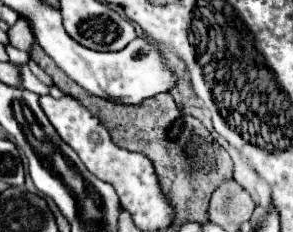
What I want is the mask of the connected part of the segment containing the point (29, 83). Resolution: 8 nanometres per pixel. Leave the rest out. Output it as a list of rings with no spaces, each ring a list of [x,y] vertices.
[[[22,64],[22,66],[18,66],[18,70],[20,70],[20,74],[22,74],[22,86],[26,88],[26,90],[30,90],[30,92],[36,92],[36,94],[40,94],[40,96],[44,96],[44,94],[48,94],[48,86],[46,84],[42,84],[32,72],[30,72],[30,68],[28,68],[28,64]]]

